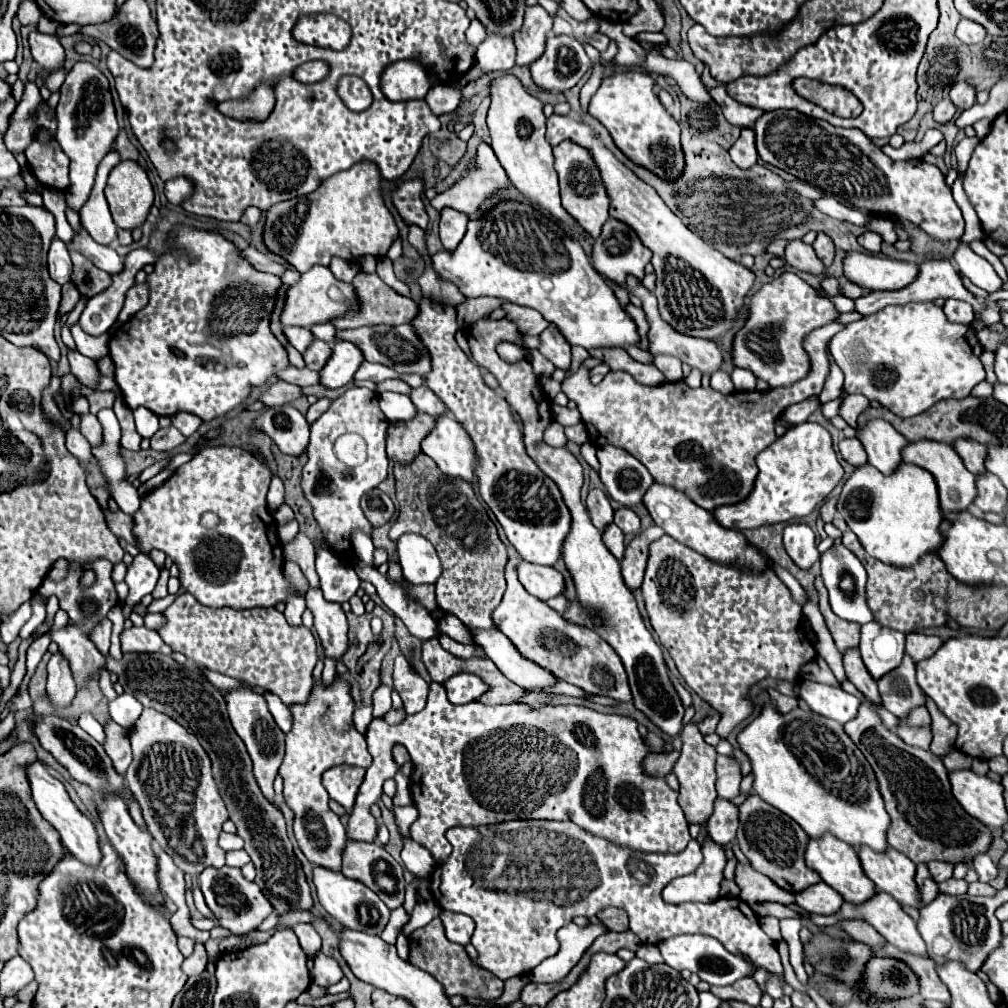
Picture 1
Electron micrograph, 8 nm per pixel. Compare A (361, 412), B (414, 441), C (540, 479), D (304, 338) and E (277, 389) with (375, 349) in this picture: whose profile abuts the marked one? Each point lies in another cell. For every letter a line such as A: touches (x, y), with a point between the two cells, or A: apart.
A: apart
B: apart
C: touches (424, 347)
D: apart
E: apart

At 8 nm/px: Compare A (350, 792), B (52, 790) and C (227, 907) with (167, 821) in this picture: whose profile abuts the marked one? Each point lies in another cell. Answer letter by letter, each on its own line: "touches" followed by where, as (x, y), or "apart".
A: apart
B: apart
C: touches (209, 867)

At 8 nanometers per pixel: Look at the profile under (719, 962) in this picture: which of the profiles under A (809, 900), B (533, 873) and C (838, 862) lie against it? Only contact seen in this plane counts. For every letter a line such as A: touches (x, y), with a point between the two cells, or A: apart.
A: apart
B: touches (713, 938)
C: apart

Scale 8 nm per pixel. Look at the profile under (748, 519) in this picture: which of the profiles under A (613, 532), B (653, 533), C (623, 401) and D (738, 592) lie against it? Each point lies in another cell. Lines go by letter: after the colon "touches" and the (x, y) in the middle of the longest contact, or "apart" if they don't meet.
A: apart
B: apart
C: touches (755, 479)
D: apart

